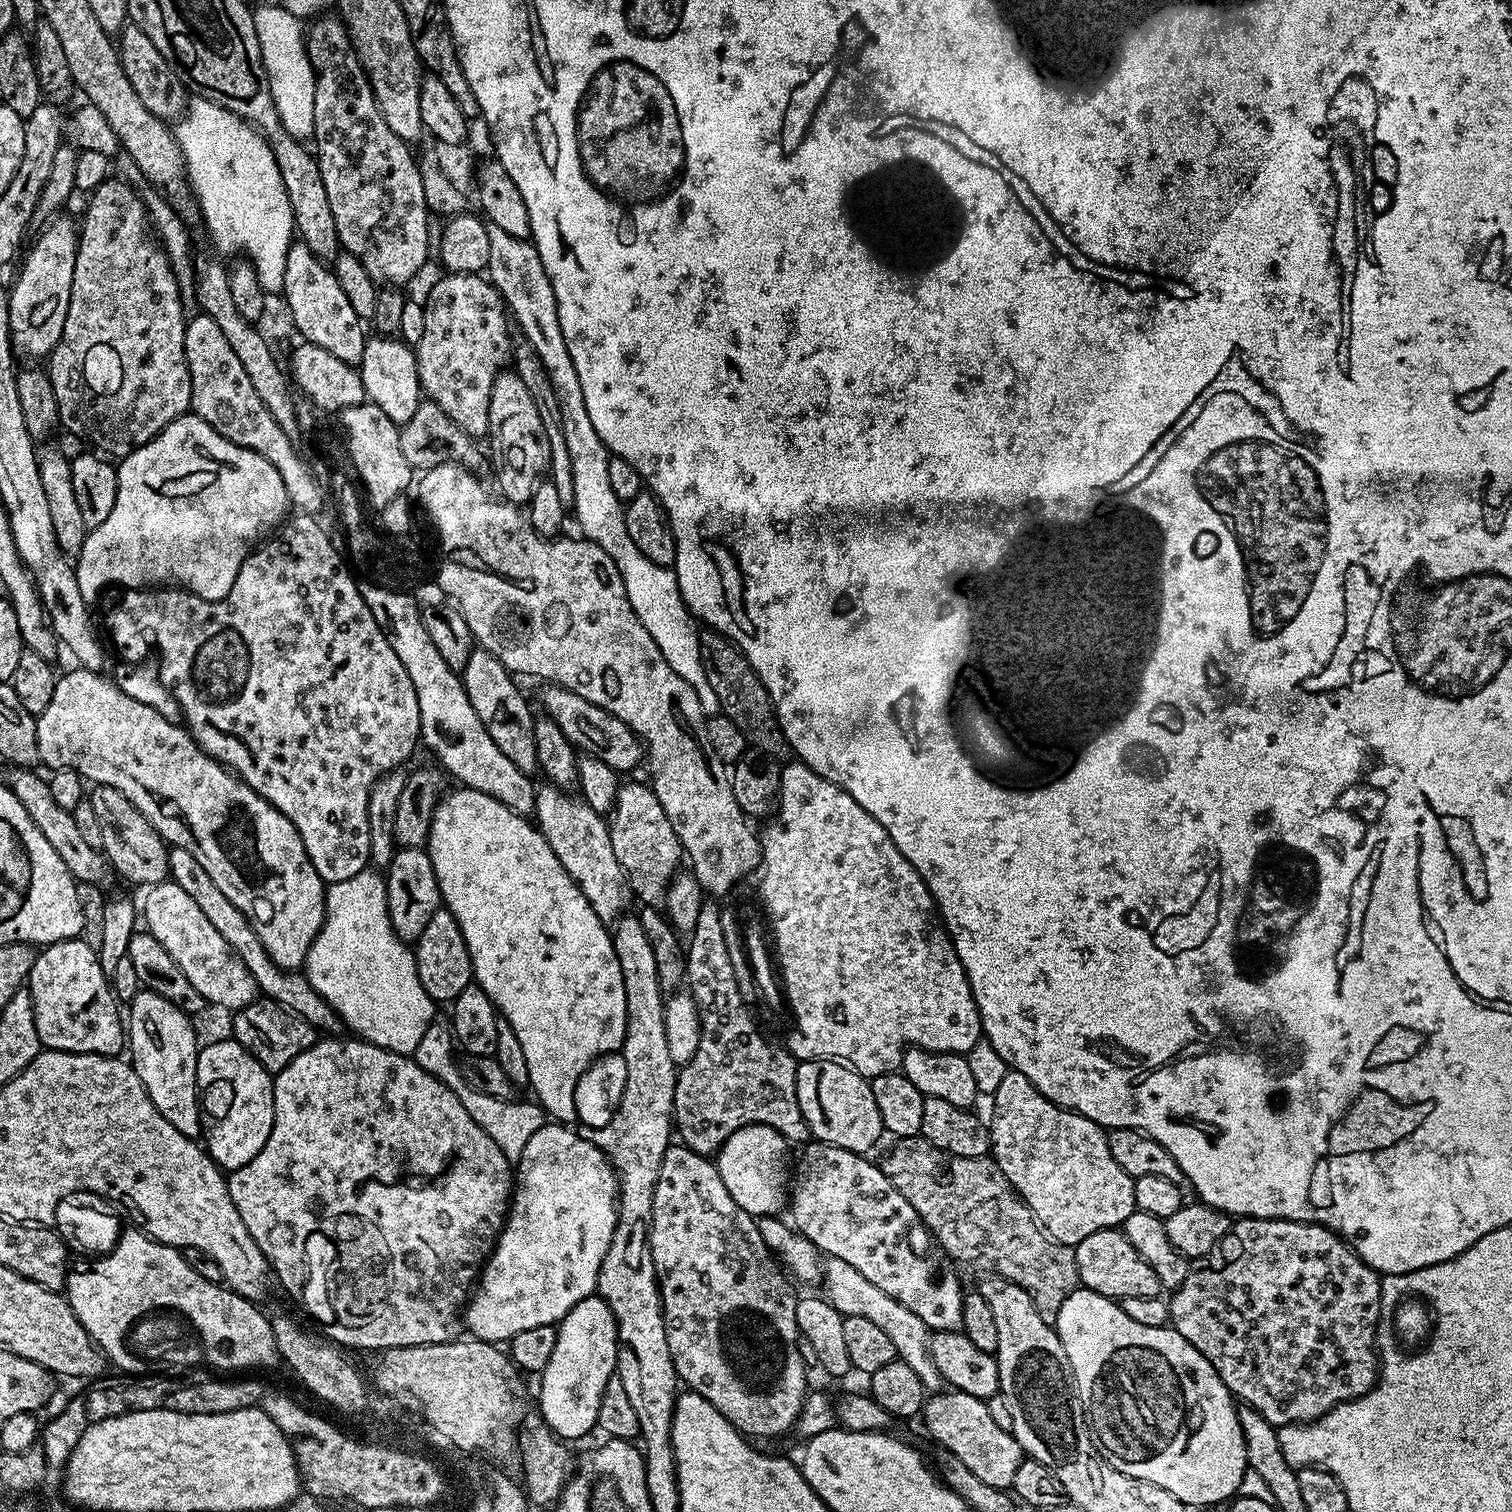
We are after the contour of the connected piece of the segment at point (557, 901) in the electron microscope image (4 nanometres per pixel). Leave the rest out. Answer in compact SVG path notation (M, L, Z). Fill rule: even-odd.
M456 786L441 799L434 810L434 818L430 826L426 851L430 862L434 862L434 874L438 878L438 890L443 907L458 922L462 930L462 938L466 938L466 950L470 950L472 975L475 983L488 995L492 1007L506 1022L510 1022L510 1030L514 1030L519 1044L522 1045L522 1054L526 1054L526 1070L528 1084L536 1091L535 1099L541 1108L553 1121L565 1126L571 1125L577 1119L575 1110L575 1087L581 1074L587 1070L593 1061L609 1053L615 1053L624 1047L626 1034L626 990L622 986L622 966L618 966L618 954L614 954L611 931L605 921L594 914L590 902L586 902L586 894L566 874L562 862L558 862L558 854L550 850L546 838L535 823L507 808L502 802L490 798L490 794L482 794L473 788Z

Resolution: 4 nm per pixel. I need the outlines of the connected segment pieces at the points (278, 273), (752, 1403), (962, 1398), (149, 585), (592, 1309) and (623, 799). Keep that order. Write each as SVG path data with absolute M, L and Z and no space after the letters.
M192 98L175 125L176 142L184 155L184 170L196 198L202 224L208 227L212 240L224 252L241 248L258 276L265 293L279 293L284 287L286 254L294 242L294 225L290 198L284 189L282 174L267 140L250 124L245 124L230 110L209 100Z
M670 1146L666 1150L662 1158L662 1170L658 1174L658 1186L654 1190L654 1214L652 1215L652 1229L648 1235L648 1245L652 1251L656 1278L660 1282L660 1301L664 1307L666 1342L670 1342L670 1354L676 1367L679 1383L685 1389L702 1394L702 1398L706 1398L706 1402L710 1402L710 1406L714 1406L714 1410L721 1412L739 1432L744 1433L745 1437L780 1436L783 1432L791 1433L795 1429L796 1419L800 1417L800 1412L804 1409L804 1397L810 1391L808 1372L804 1369L807 1368L806 1361L800 1353L802 1337L796 1329L798 1292L792 1289L793 1281L782 1271L777 1257L762 1238L754 1217L746 1210L742 1210L742 1206L734 1202L734 1198L730 1198L730 1190L726 1190L726 1182L722 1182L715 1163L709 1157L699 1156L683 1146L677 1146L677 1148Z
M940 1390L925 1399L923 1420L929 1434L944 1447L943 1451L958 1458L958 1462L962 1462L970 1474L982 1478L986 1486L1011 1489L1014 1474L1026 1457L1011 1431L998 1426L998 1422L990 1418L990 1410L985 1401L959 1390Z
M185 414L174 422L170 422L153 440L136 448L129 456L119 461L116 469L118 478L118 498L114 502L114 510L110 510L110 518L102 522L102 526L91 529L79 556L75 557L74 567L78 578L78 590L82 590L82 598L89 602L103 590L107 584L121 584L124 590L156 590L161 586L178 588L201 596L203 600L221 600L230 594L230 586L234 586L234 578L242 570L242 562L265 538L271 537L285 523L290 512L286 482L282 482L282 474L274 470L270 462L262 454L254 450L246 450L234 442L230 442L222 434L218 434L210 425L195 414Z
M599 1295L587 1296L578 1306L574 1306L560 1321L556 1333L558 1342L554 1342L554 1354L550 1354L550 1362L546 1362L540 1380L540 1409L538 1415L548 1429L555 1432L561 1440L572 1442L576 1436L576 1380L585 1380L588 1384L599 1385L610 1379L616 1372L616 1323L610 1306Z
M624 782L617 788L616 807L610 813L608 833L614 846L614 858L618 858L622 866L629 889L640 895L639 903L644 906L663 905L680 860L682 864L682 849L678 834L674 834L674 826L670 826L670 818L666 818L666 810L662 810L662 802L658 802L647 783Z

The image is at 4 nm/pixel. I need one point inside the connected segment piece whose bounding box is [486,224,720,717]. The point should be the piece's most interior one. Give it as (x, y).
(515, 270)

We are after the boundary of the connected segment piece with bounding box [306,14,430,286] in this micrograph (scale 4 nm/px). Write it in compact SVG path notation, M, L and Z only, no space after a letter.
M324 14L313 19L306 28L306 43L308 46L308 60L312 68L316 71L316 85L314 86L314 130L312 136L316 140L314 155L320 173L322 174L322 186L326 186L326 199L330 202L330 211L334 214L334 226L338 226L338 238L343 251L354 254L362 266L366 266L366 274L375 280L380 286L405 286L424 268L424 263L428 260L428 216L430 209L426 202L426 190L424 189L424 173L421 165L416 165L416 160L412 157L409 141L398 138L390 126L386 126L386 118L382 118L382 110L378 110L378 102L372 93L372 87L368 81L364 67L360 65L360 59L356 57L356 51L352 49L352 39L348 37L348 31L344 21L336 14Z

